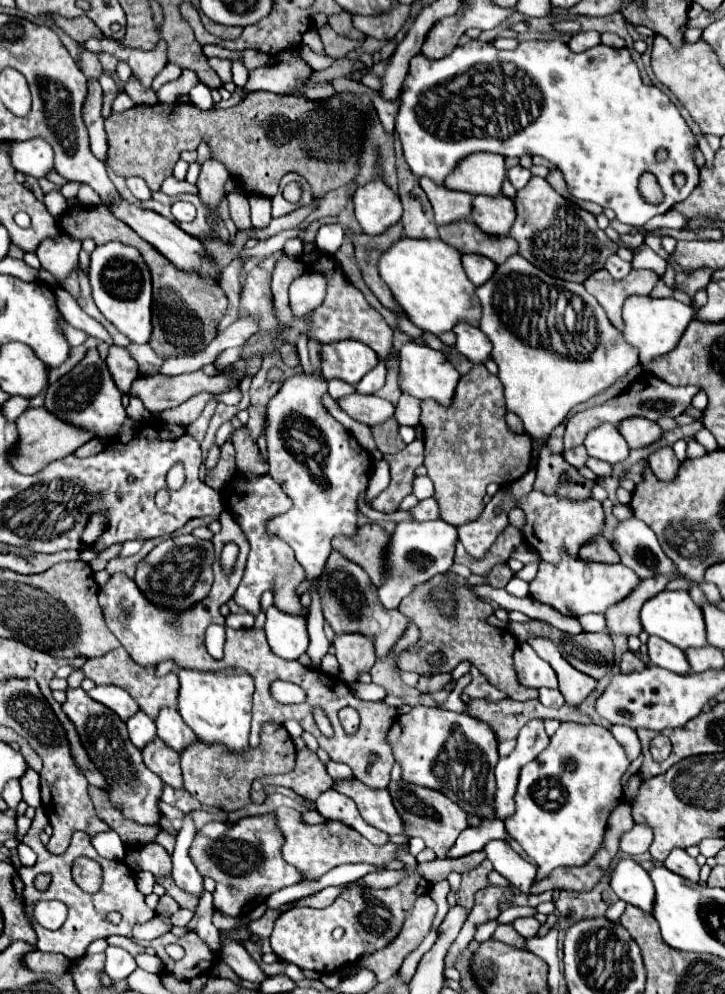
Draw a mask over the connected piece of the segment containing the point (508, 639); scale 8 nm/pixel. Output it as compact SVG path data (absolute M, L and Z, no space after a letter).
M438 576L420 584L408 598L402 600L400 612L420 628L422 636L414 648L410 648L398 658L398 668L416 674L440 674L452 672L454 666L458 666L462 660L468 660L488 678L492 686L502 690L506 696L514 700L538 698L538 690L530 690L516 680L512 652L518 640L508 630L500 630L496 626L486 624L486 616L492 612L492 606L474 596L468 588L456 588L456 612L452 616L446 616L442 608L432 600L432 596L428 596L428 592L436 588L436 584L440 584Z

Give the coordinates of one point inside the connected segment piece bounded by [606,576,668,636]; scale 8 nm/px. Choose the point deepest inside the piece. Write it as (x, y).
(623, 618)

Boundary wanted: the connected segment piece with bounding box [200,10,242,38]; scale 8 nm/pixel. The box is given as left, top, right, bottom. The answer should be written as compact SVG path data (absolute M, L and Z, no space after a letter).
M200 10L200 18L202 18L202 24L206 26L206 30L214 36L220 36L220 38L238 38L242 34L242 28L232 28L232 26L224 26L224 24L218 24L214 20L210 20L202 10Z

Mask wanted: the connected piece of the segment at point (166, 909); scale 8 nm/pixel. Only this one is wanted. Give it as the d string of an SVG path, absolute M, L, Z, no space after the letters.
M166 894L166 896L162 896L162 898L160 898L156 912L158 912L158 914L164 914L164 916L170 916L170 914L178 912L178 908L180 908L180 906L176 904L176 900L174 900L174 898L170 898L170 896Z

